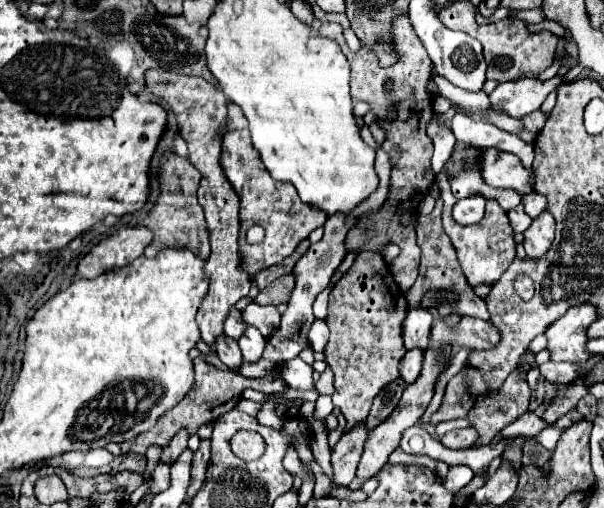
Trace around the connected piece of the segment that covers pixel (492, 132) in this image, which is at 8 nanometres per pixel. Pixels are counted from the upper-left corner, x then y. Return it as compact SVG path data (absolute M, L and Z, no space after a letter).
M455 113L451 119L451 131L457 137L459 143L471 145L471 147L495 147L501 151L515 153L523 167L531 167L533 163L533 147L521 141L517 135L507 133L483 119L475 119L473 115Z

